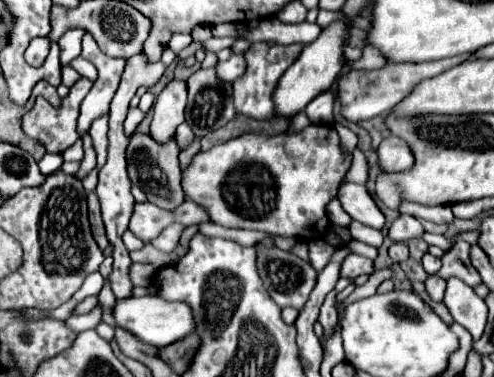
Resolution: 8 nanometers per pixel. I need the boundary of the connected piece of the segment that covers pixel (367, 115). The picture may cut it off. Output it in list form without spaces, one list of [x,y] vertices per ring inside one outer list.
[[[471,53],[449,57],[449,59],[439,59],[439,61],[427,61],[427,63],[387,63],[385,67],[381,67],[377,71],[355,71],[353,69],[337,79],[337,95],[341,101],[341,115],[347,121],[355,121],[355,123],[385,115],[401,99],[405,99],[417,83],[421,83],[423,79],[435,77],[435,75],[463,63],[463,61],[467,61],[469,57],[471,57]]]

